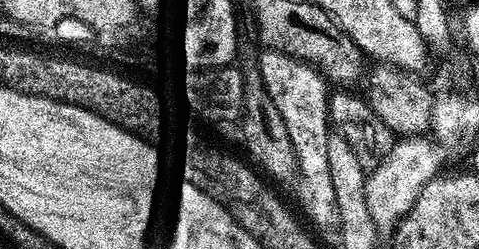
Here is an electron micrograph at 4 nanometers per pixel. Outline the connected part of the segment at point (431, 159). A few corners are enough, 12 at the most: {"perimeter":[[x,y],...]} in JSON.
{"perimeter":[[410,135],[366,178],[366,205],[395,223],[443,172],[447,150]]}

